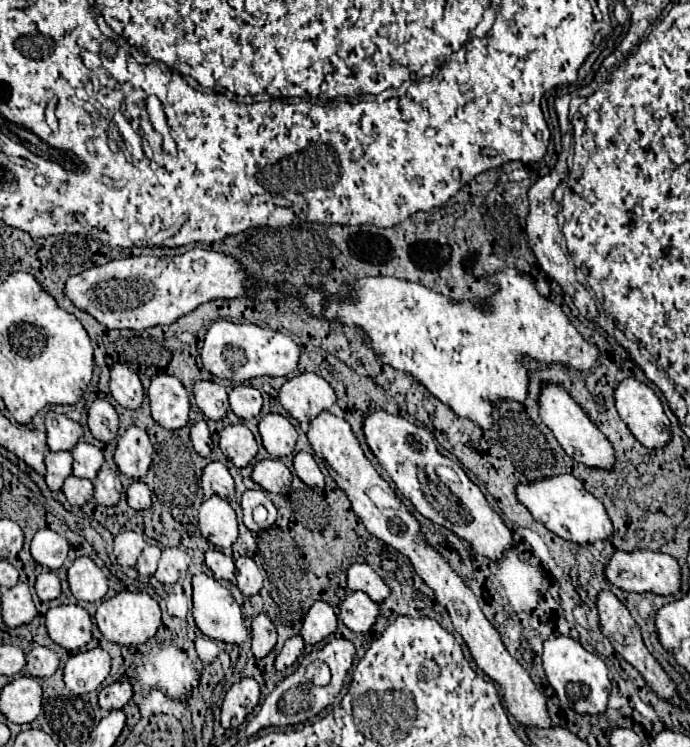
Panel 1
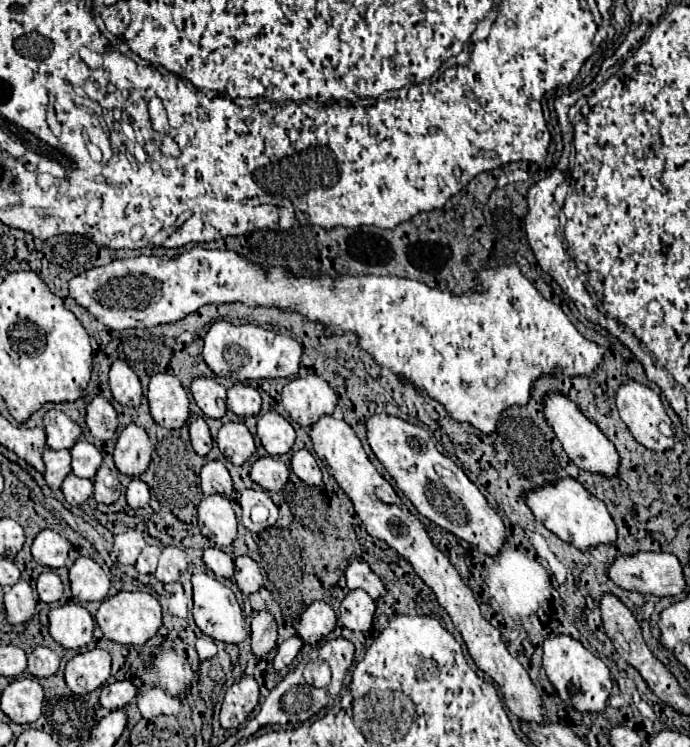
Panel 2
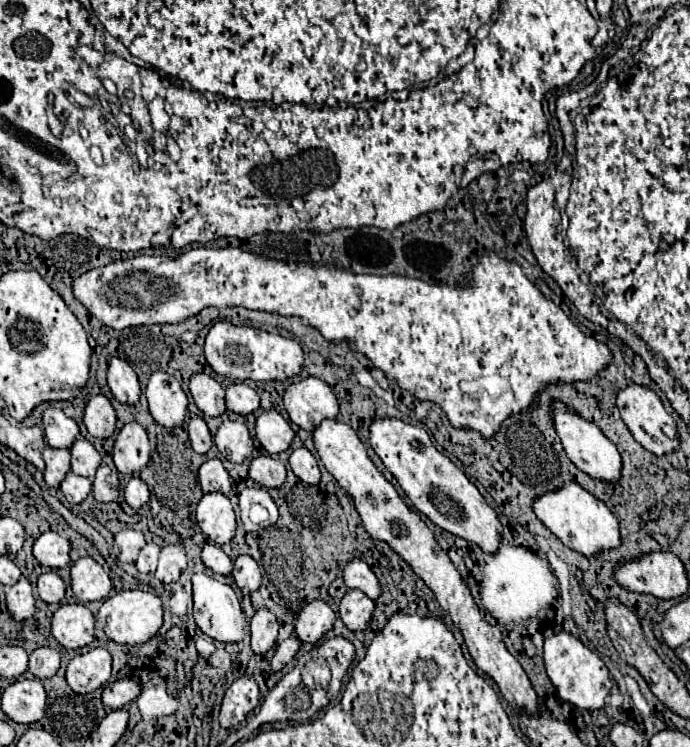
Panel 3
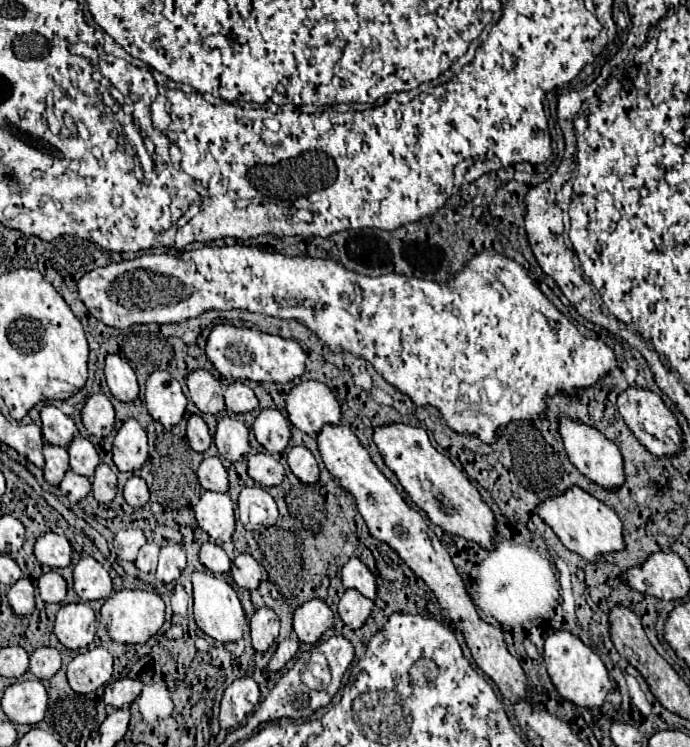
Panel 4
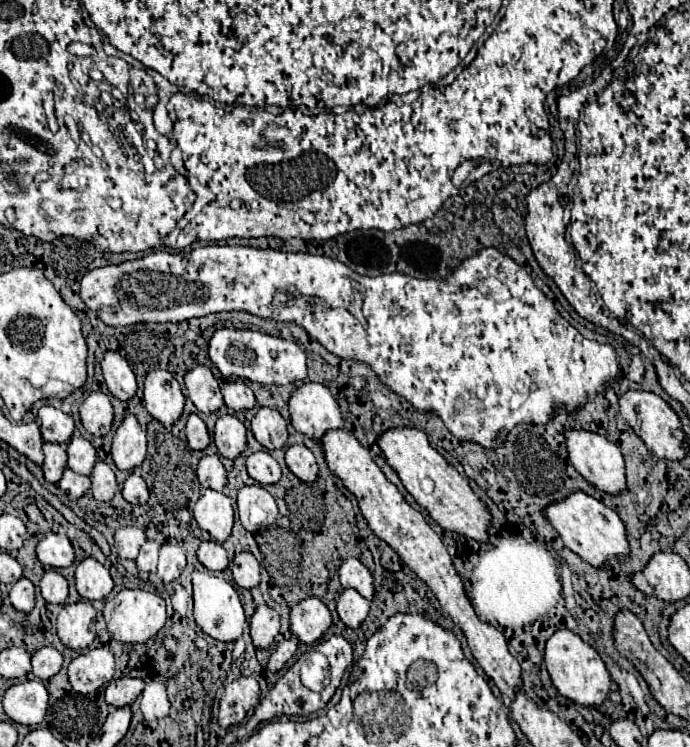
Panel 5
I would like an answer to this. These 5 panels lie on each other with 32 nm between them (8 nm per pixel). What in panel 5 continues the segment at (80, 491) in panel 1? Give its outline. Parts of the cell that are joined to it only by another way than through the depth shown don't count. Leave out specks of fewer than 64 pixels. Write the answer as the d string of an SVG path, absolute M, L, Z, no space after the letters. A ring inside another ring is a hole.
M70 468L64 470L58 488L70 498L70 500L78 500L88 488L90 488L90 478L88 476L80 476L76 472L72 472Z

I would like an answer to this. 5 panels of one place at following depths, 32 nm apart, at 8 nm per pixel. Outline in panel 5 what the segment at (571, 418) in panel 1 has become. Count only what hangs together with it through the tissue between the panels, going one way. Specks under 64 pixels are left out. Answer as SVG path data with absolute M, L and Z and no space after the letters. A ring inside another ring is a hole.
M568 430L566 434L566 446L568 446L568 458L572 466L600 492L608 494L620 494L626 490L626 474L624 474L624 456L618 450L616 444L608 442L604 436L586 432L586 430Z

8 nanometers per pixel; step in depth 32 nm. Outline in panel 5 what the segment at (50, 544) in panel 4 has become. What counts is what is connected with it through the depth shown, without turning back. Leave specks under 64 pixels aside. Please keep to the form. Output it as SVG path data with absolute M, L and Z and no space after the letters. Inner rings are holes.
M48 534L36 546L36 556L44 566L64 568L74 564L74 548L64 534Z

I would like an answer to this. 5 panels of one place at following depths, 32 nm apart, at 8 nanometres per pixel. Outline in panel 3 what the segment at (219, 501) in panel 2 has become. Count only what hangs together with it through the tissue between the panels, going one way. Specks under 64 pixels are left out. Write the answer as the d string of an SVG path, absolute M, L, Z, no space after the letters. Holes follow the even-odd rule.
M208 492L196 506L196 520L200 530L218 546L228 544L236 532L236 518L232 502L220 492Z

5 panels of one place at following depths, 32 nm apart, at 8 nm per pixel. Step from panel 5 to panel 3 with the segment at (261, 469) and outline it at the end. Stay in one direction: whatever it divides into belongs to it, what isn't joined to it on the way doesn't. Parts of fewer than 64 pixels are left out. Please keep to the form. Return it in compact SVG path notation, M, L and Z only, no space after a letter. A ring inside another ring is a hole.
M260 454L260 456L252 458L248 474L256 484L260 484L264 488L278 488L286 480L284 464L278 462L276 458L272 458L270 454Z

